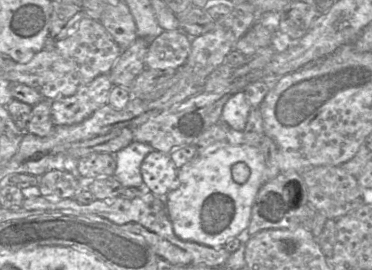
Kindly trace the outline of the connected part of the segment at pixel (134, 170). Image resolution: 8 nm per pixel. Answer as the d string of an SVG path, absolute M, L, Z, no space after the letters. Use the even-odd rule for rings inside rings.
M132 141L115 153L116 169L113 176L124 187L145 187L141 175L141 164L153 150L154 148L149 144Z

